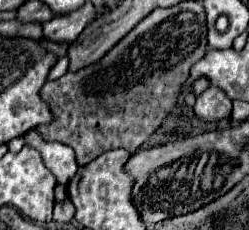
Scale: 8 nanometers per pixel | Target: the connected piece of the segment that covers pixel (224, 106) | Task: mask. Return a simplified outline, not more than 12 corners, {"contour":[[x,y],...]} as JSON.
{"contour":[[209,86],[197,96],[195,114],[207,122],[231,114],[231,98]]}

